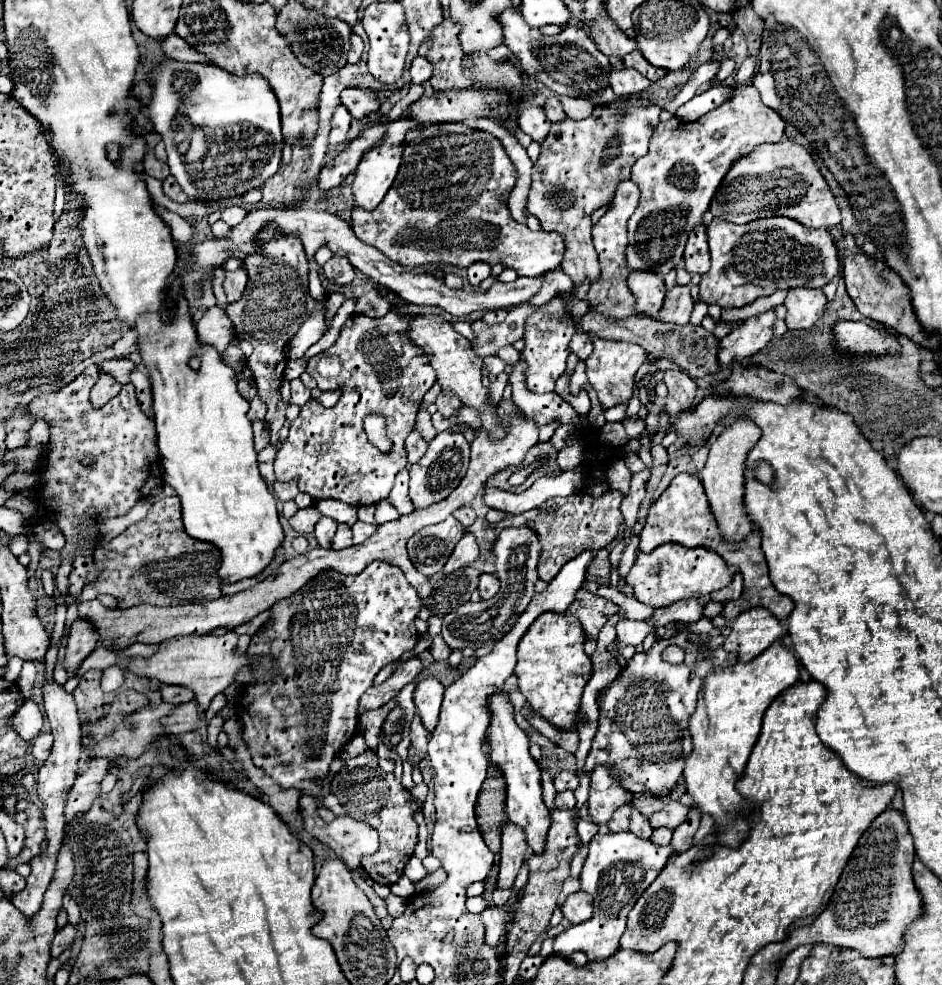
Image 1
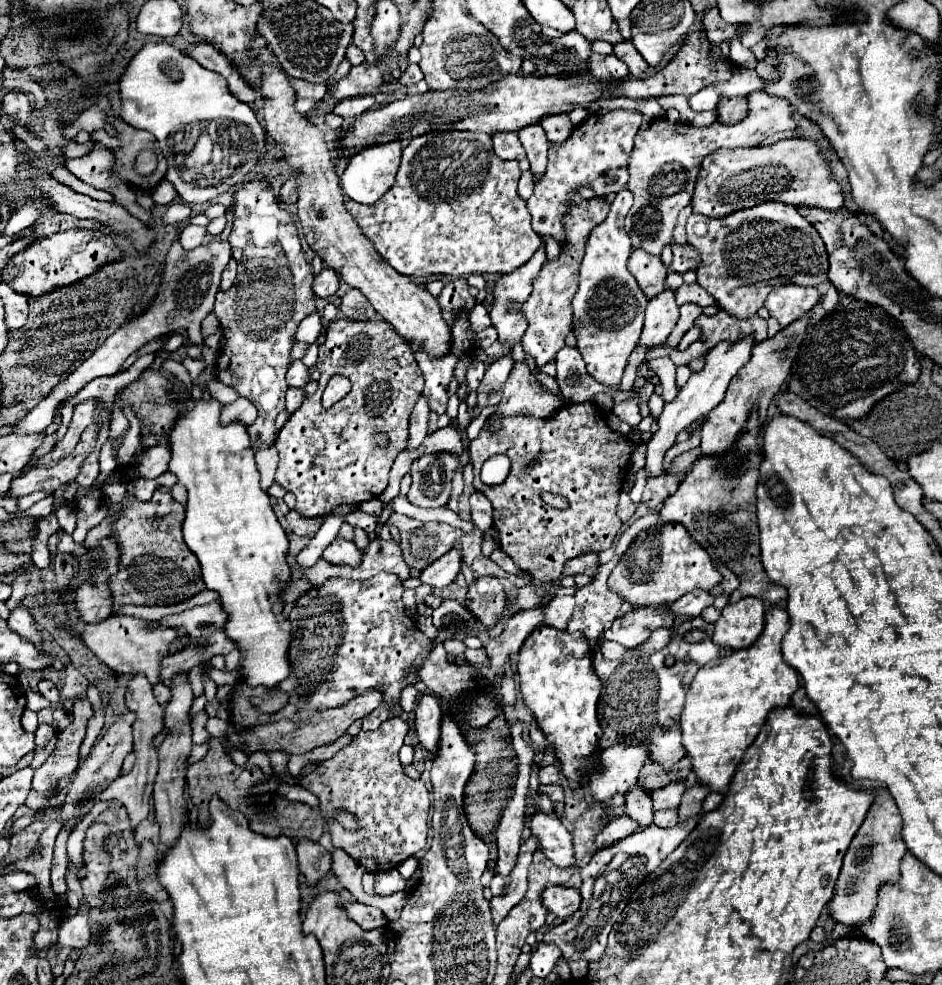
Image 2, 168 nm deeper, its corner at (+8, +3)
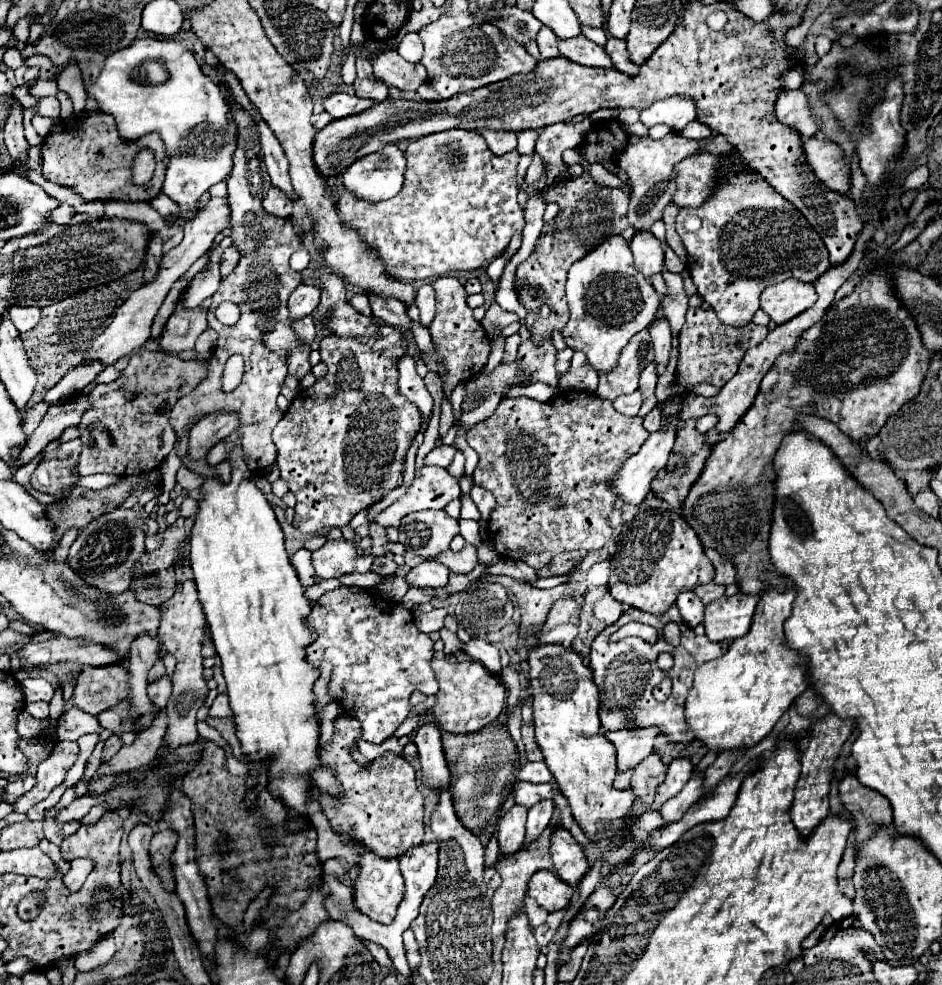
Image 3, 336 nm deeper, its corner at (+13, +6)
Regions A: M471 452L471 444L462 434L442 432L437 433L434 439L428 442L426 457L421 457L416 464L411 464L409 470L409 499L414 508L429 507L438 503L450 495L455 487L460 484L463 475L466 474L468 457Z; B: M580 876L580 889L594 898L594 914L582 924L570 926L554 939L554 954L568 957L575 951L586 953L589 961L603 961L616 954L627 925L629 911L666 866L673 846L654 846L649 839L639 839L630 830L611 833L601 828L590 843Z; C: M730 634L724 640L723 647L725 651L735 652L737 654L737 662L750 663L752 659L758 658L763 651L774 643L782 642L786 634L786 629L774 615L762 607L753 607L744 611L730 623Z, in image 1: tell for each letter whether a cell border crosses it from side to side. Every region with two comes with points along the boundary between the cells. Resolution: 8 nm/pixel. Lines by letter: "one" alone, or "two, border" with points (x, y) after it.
A: one
B: one
C: one

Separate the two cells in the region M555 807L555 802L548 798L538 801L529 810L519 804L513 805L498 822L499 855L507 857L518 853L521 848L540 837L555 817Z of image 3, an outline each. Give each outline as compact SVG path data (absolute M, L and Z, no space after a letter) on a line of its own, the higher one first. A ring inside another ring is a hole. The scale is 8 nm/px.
M546 798L543 801L538 801L528 810L524 847L531 841L535 841L543 833L543 830L548 828L550 821L556 815L555 807L555 802Z
M515 804L500 819L497 827L499 855L510 856L524 847L527 807Z

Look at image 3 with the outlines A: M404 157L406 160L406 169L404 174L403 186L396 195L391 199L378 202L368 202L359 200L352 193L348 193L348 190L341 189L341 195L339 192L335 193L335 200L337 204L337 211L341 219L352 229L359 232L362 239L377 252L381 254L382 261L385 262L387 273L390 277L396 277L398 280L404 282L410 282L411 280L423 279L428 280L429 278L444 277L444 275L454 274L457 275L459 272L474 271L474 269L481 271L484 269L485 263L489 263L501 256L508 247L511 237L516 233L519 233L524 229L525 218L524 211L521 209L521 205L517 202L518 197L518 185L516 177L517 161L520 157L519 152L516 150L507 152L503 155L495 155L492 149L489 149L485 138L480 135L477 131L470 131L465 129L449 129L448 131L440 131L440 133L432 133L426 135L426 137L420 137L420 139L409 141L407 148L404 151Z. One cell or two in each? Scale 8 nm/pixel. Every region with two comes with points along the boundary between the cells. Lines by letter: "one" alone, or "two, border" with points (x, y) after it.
A: one

